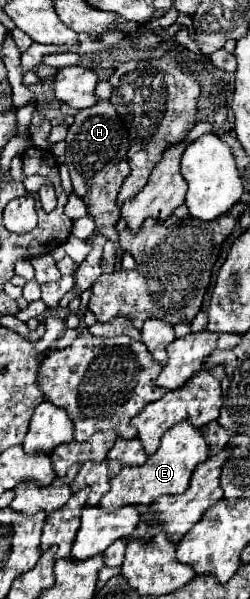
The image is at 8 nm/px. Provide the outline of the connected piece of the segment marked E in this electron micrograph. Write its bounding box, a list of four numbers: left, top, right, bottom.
[100,420,208,510]

